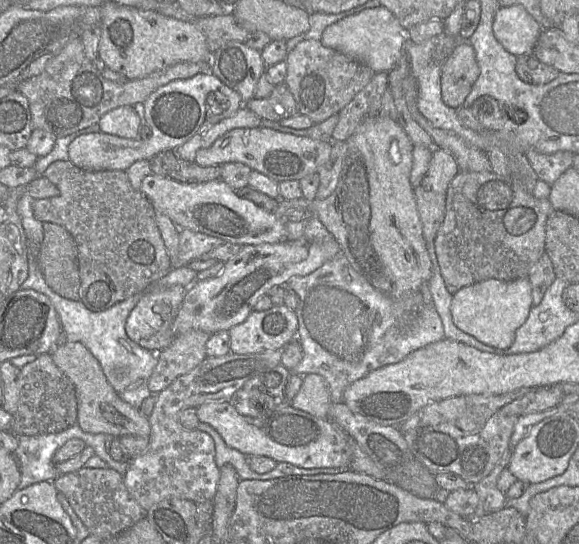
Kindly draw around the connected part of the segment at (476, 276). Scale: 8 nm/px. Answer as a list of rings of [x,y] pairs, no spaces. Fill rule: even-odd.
[[[493,171],[459,172],[448,186],[445,218],[434,240],[435,253],[447,290],[454,295],[463,287],[484,280],[528,278],[531,268],[546,253],[546,221],[553,211],[549,198],[536,198],[511,178]]]

